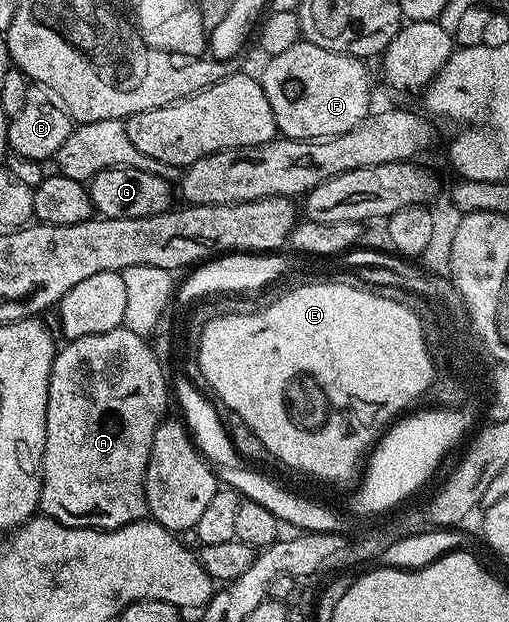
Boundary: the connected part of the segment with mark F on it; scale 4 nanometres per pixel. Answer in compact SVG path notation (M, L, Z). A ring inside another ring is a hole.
M300 40L293 48L285 48L270 55L263 66L263 91L273 108L276 131L285 138L336 138L357 128L372 113L371 78L367 75L364 59L321 48Z

